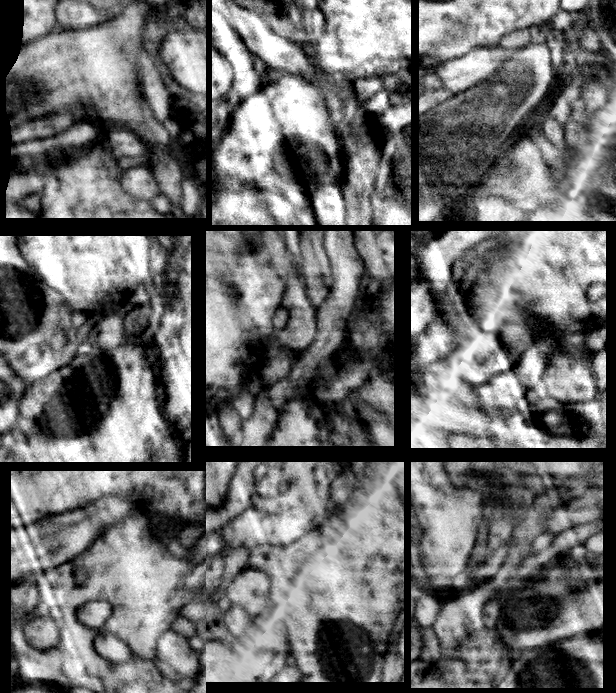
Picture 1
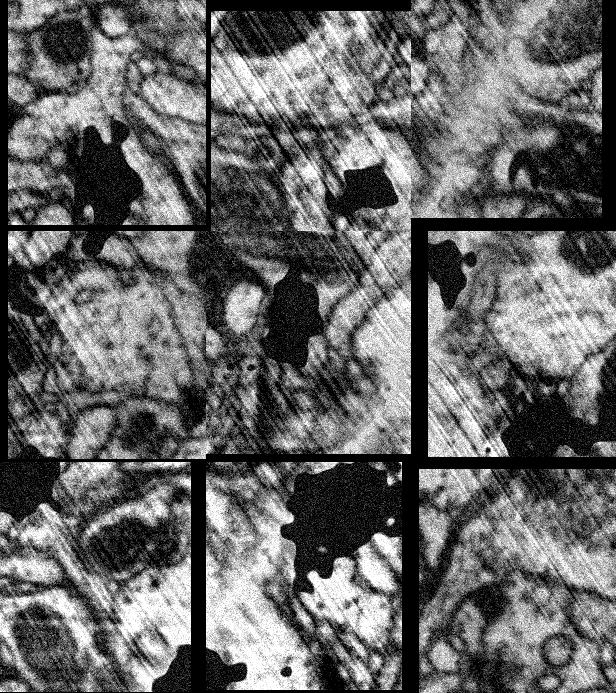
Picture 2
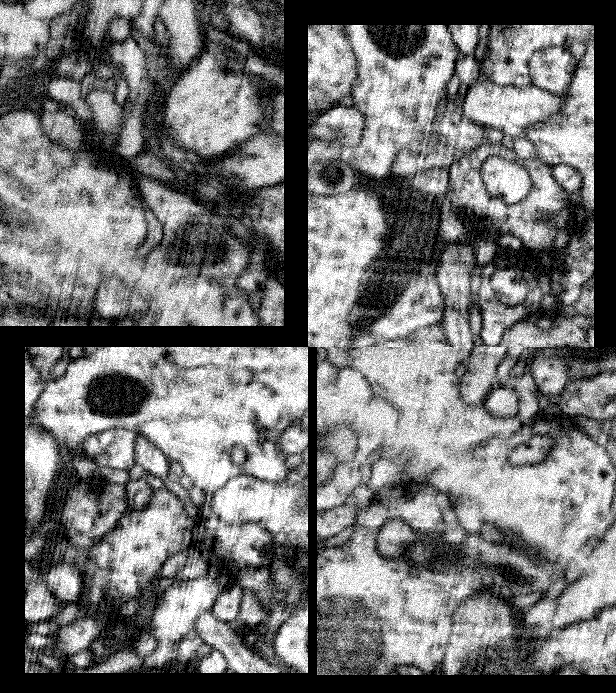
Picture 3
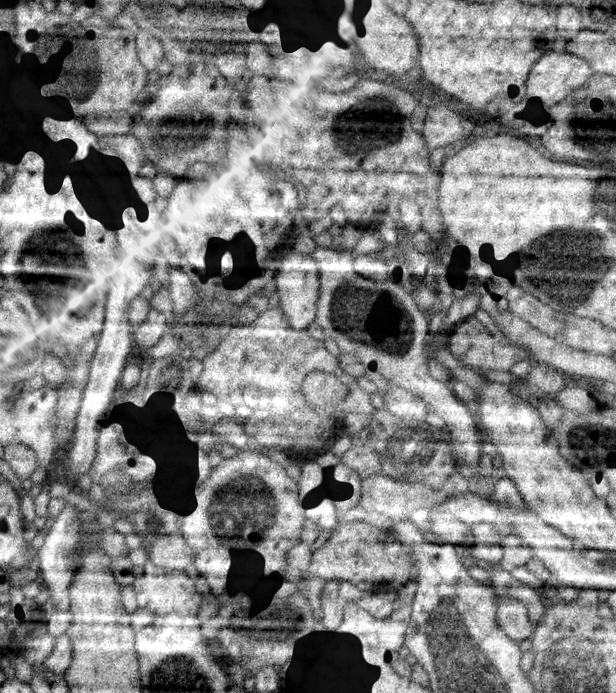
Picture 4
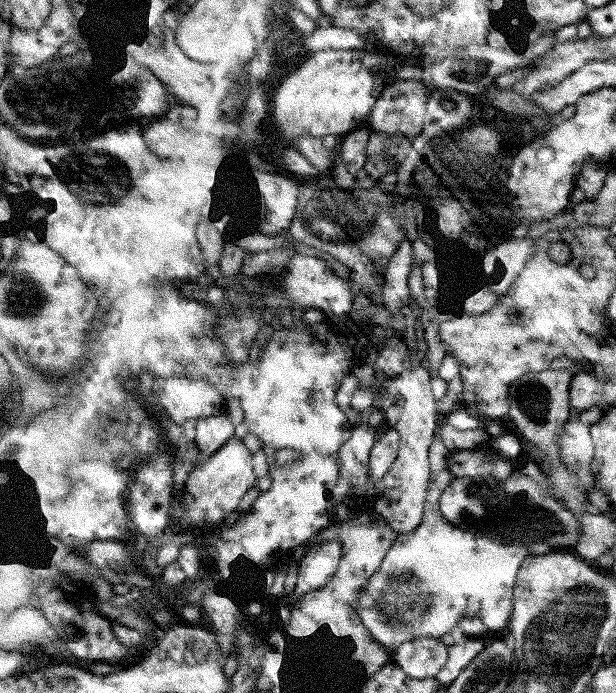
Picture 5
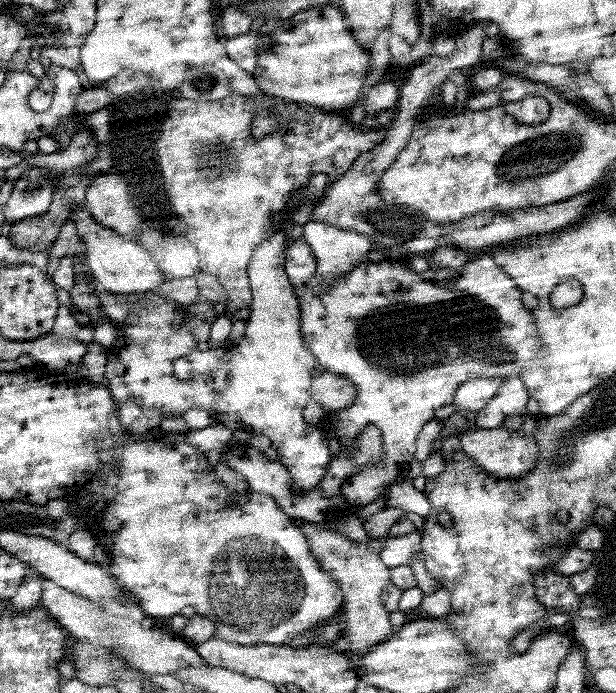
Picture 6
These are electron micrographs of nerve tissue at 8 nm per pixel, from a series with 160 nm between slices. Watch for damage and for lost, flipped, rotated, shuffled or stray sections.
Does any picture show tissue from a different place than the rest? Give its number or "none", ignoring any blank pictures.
4

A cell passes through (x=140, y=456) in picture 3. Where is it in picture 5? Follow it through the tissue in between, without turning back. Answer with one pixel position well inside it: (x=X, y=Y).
(x=212, y=434)

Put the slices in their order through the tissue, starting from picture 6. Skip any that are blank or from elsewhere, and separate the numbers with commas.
6, 3, 5, 2, 1

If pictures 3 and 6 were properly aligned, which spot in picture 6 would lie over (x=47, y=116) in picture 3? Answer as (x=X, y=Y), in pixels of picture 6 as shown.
(x=499, y=79)

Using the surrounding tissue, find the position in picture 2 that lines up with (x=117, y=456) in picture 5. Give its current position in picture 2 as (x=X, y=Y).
(x=531, y=559)

